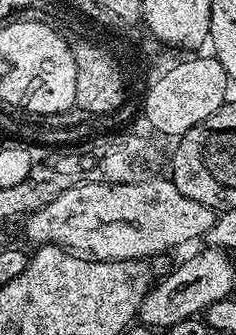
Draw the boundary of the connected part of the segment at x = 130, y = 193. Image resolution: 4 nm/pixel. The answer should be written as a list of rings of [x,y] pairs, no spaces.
[[[160,177],[134,184],[91,182],[70,188],[62,192],[58,200],[50,200],[50,204],[46,204],[38,212],[27,215],[22,222],[24,234],[32,244],[62,246],[77,255],[102,262],[121,262],[131,258],[152,260],[155,259],[155,254],[160,254],[171,246],[184,246],[195,238],[203,239],[214,224],[217,211],[206,204],[198,204],[198,200],[190,200],[190,196],[182,196],[173,182],[167,177]]]

